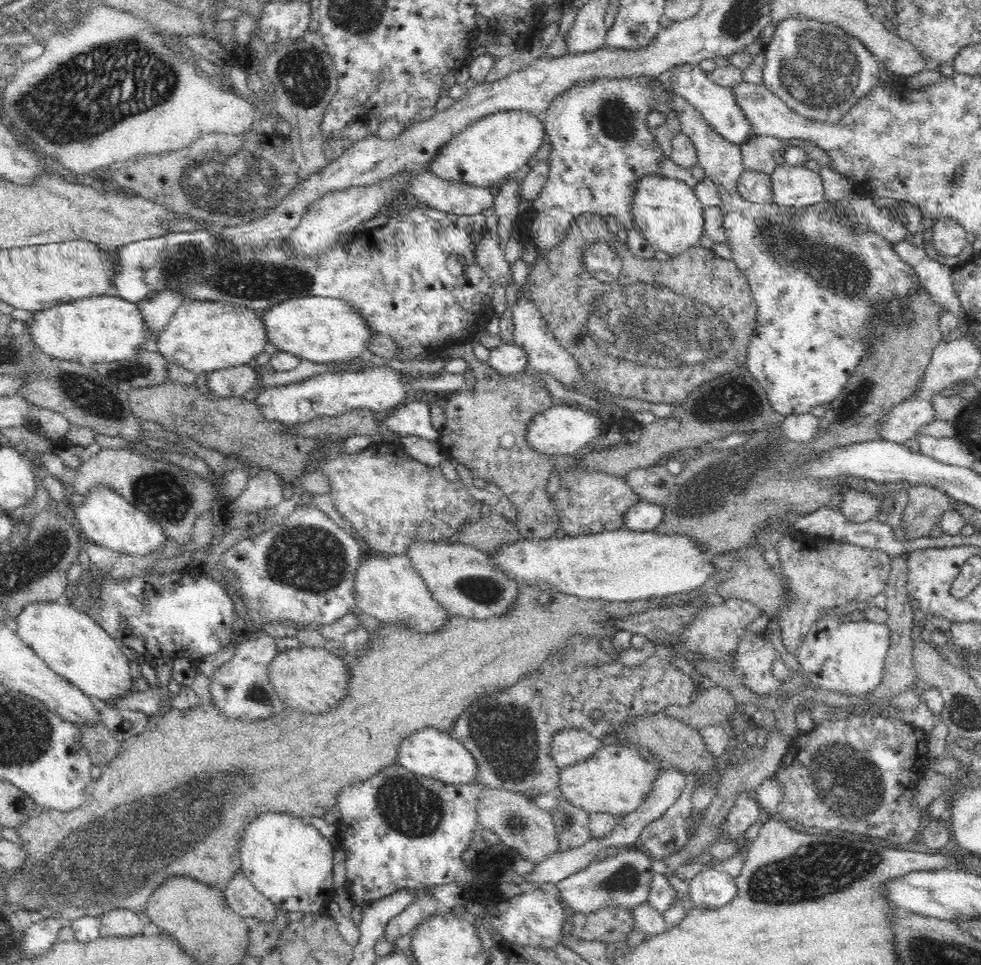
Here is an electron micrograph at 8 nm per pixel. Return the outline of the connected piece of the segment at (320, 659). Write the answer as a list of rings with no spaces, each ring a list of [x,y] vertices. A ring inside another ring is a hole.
[[[306,645],[277,653],[268,667],[268,677],[280,700],[288,707],[304,713],[325,713],[336,706],[350,688],[350,670],[344,658],[325,649]]]

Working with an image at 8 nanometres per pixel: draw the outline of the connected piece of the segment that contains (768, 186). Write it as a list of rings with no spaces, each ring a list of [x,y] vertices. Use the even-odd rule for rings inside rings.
[[[745,170],[738,180],[740,197],[750,203],[764,206],[774,202],[772,193],[772,178],[764,172]]]

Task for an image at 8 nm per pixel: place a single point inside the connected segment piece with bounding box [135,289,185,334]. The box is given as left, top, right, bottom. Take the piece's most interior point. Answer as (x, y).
(157, 310)

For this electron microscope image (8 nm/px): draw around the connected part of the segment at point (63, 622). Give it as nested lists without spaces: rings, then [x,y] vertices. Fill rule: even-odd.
[[[65,600],[56,602],[31,602],[24,606],[17,616],[14,630],[18,637],[61,678],[76,686],[86,697],[100,700],[103,704],[113,706],[115,698],[134,692],[134,681],[130,673],[130,660],[121,652],[120,647],[110,634],[106,633],[98,623],[76,609]]]

